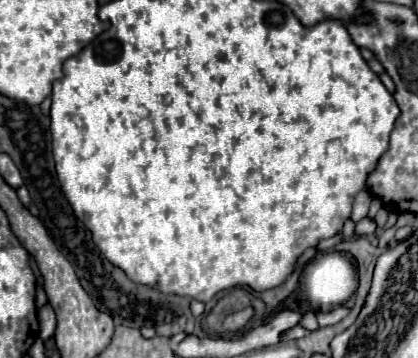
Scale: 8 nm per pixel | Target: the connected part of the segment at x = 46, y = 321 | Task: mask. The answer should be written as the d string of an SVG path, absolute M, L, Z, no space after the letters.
M45 303L41 309L39 309L39 337L41 339L49 339L55 331L57 323L55 323L55 313L53 313L53 307L49 303Z

